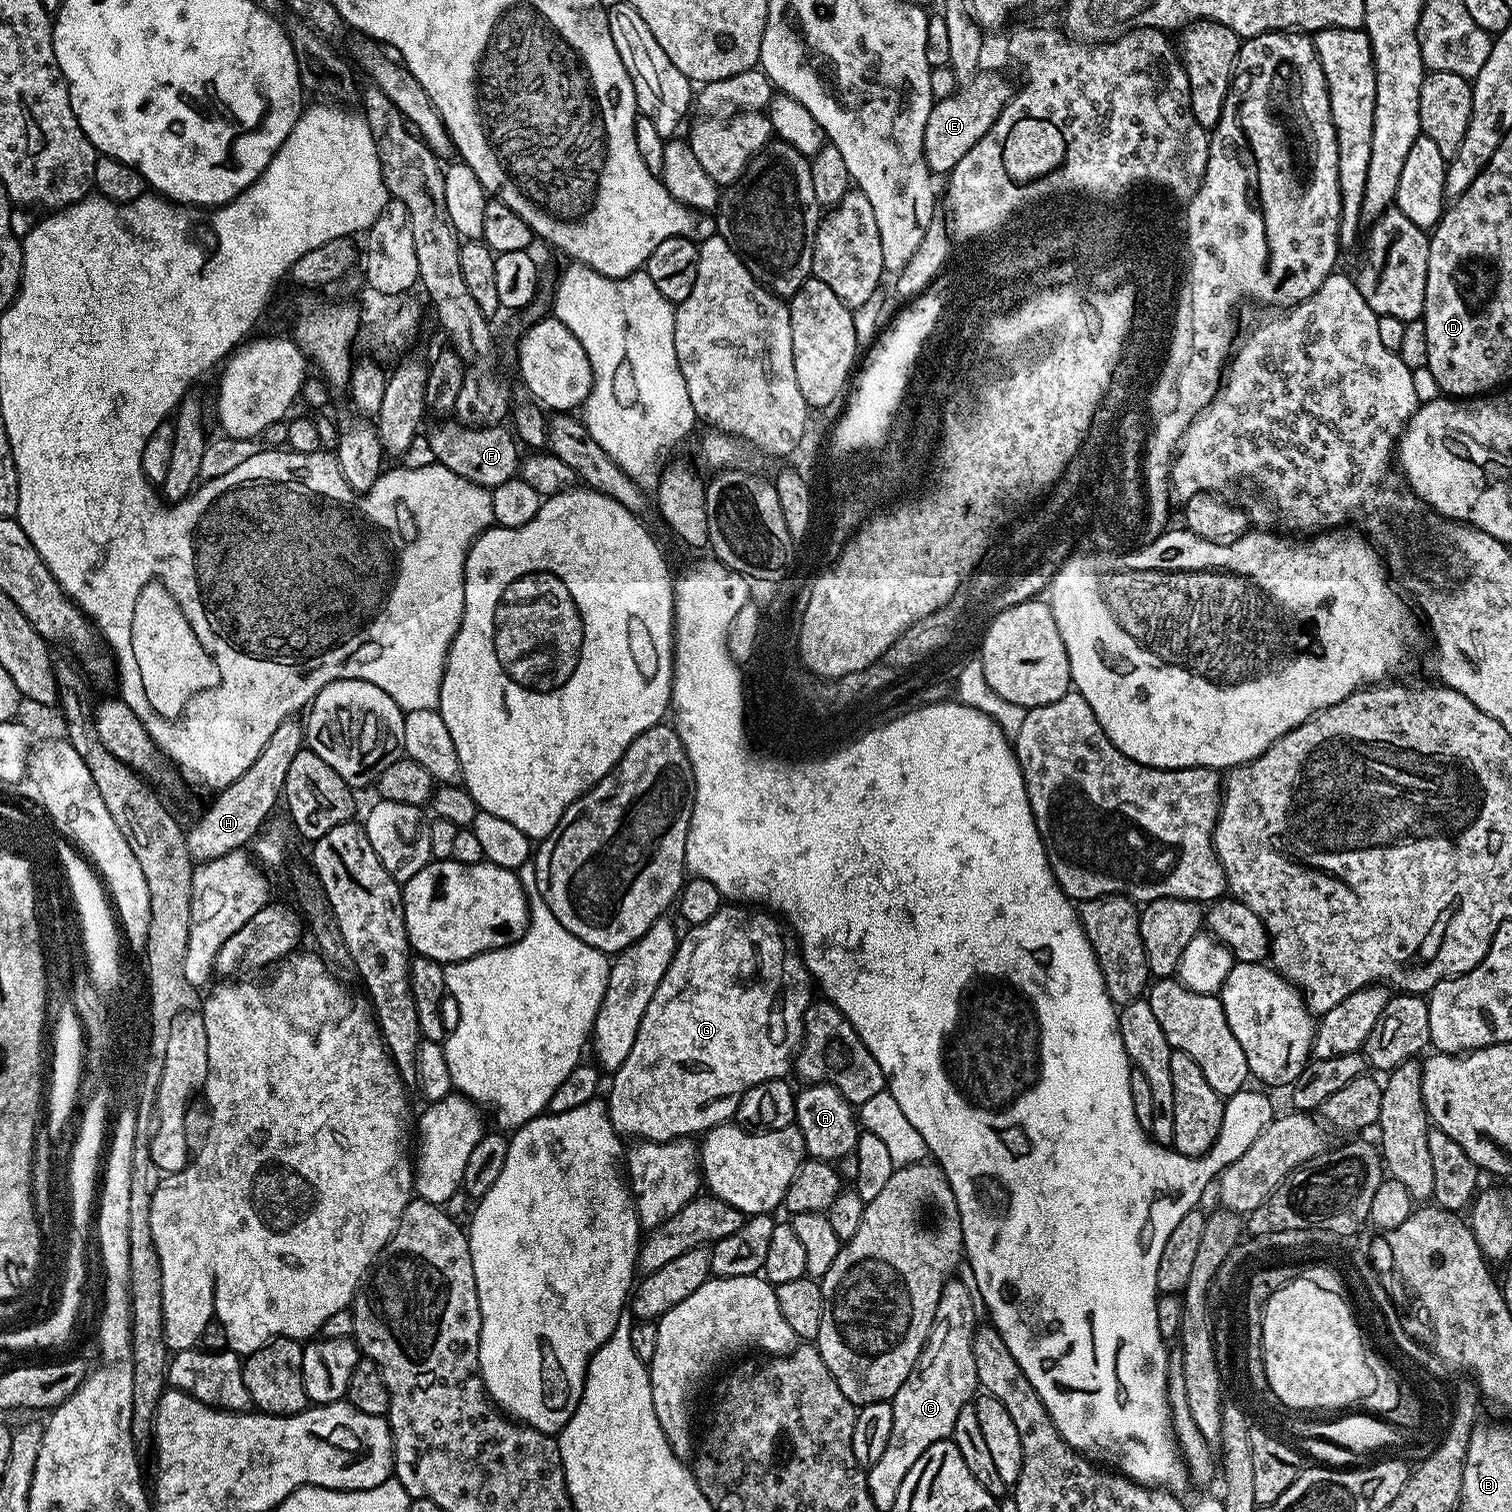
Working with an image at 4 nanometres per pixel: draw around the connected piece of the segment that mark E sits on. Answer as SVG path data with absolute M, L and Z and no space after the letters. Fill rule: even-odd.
M983 69L973 80L946 98L935 101L923 130L923 156L929 171L947 175L961 161L967 150L973 148L997 120L998 114L1011 100L1012 86L994 70Z

